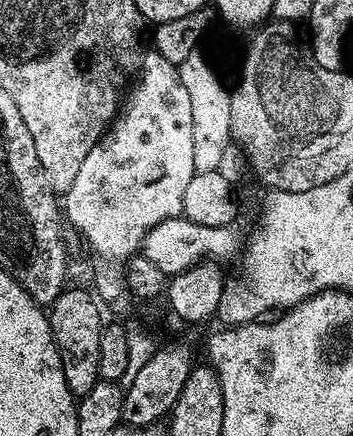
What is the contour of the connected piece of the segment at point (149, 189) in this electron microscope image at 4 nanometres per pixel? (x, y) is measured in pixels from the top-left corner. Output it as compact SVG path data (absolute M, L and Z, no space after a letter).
M154 48L149 49L142 58L142 71L138 74L138 83L130 99L127 102L125 99L112 125L92 148L92 152L88 152L72 188L65 192L65 221L69 225L71 222L86 237L91 252L99 258L98 267L94 270L93 289L103 303L118 302L122 294L127 293L124 270L121 265L118 267L118 258L133 258L141 251L142 241L152 227L182 214L184 188L188 188L188 180L192 180L196 171L192 160L192 112L195 104L191 87L186 87L181 72L177 65L170 63Z

